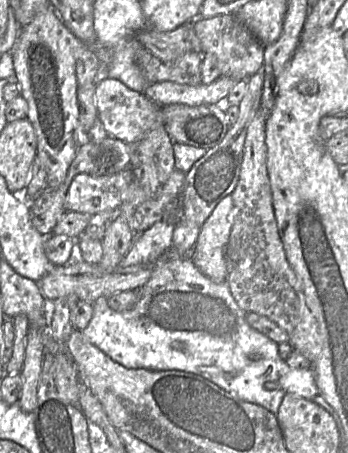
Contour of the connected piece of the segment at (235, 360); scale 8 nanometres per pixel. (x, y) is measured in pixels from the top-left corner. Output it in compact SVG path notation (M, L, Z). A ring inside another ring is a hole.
M190 258L173 259L164 263L157 264L153 267L152 275L149 281L141 288L140 299L138 303L127 311L114 311L108 305L108 297L101 296L93 304L93 317L87 327L82 331L83 335L93 345L102 350L115 362L120 363L129 369L150 369L150 370L181 370L201 375L202 377L212 381L214 384L233 394L243 401L260 405L277 416L282 400L287 394L296 394L301 398L312 400L319 394L316 385L315 374L313 369L296 370L290 368L287 363L282 360L278 353L278 344L259 331L252 328L246 321L246 314L241 309L233 298L228 282L215 283L207 276L205 276L192 262Z

